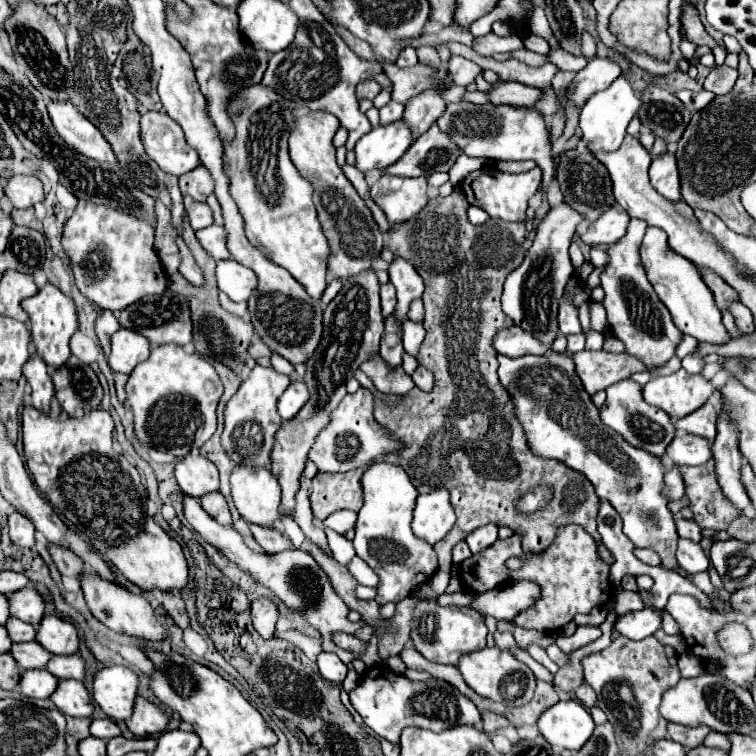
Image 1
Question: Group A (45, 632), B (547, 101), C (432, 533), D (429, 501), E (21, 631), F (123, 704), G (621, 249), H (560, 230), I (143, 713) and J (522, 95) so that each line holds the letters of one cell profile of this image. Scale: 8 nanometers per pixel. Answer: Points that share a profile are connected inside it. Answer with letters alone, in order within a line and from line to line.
A
B
C D
E
F
G
H
I
J

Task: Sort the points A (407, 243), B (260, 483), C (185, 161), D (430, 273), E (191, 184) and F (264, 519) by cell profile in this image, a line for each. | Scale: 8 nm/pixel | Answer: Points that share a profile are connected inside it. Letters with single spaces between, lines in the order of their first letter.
A D
B F
C
E

